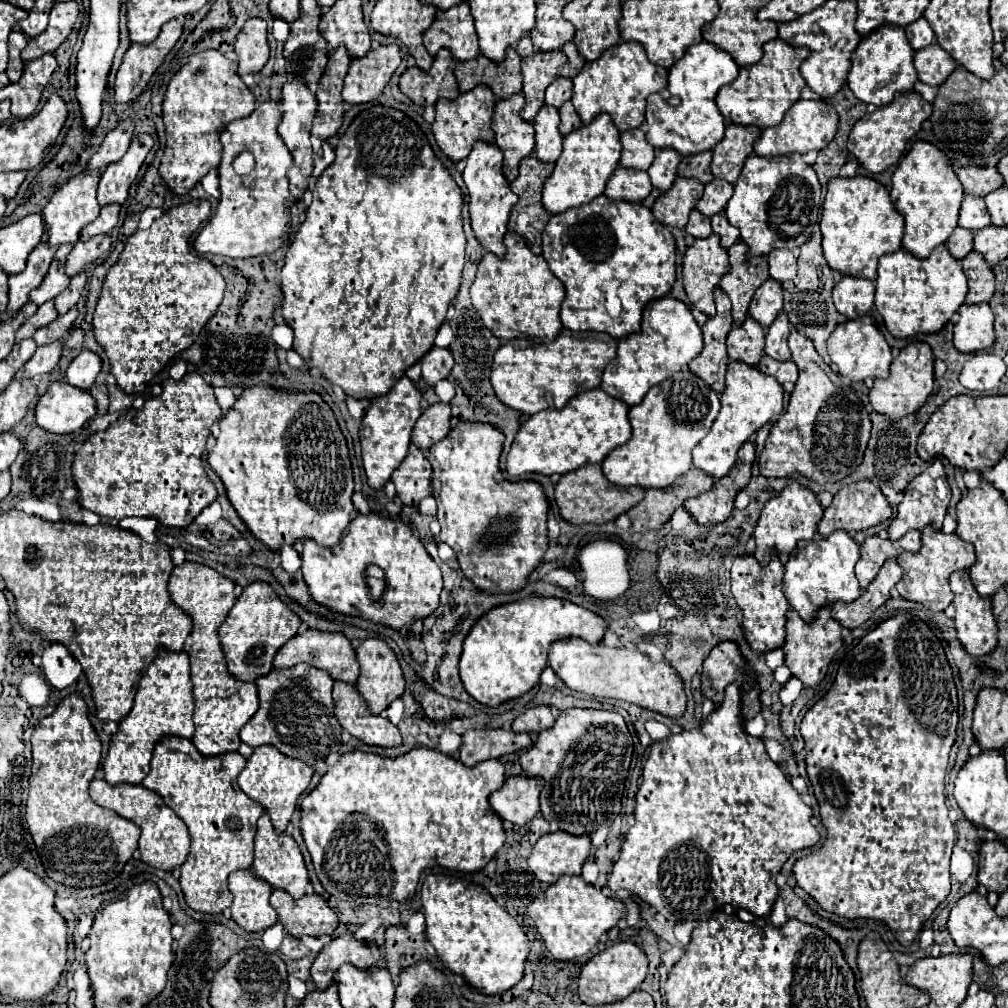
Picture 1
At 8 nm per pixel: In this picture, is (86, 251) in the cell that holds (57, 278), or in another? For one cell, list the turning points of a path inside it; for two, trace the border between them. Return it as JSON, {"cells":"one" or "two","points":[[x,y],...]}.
{"cells":"two","points":[[71,277],[68,276],[68,274],[66,274],[65,261],[67,260],[68,254],[70,254],[70,252],[74,249],[74,245]]}

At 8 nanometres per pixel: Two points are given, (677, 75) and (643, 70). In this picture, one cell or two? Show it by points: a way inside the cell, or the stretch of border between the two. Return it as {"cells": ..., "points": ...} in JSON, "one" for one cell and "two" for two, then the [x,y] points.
{"cells":"two","points":[[642,128],[645,122],[647,99],[652,94],[666,88],[668,69]]}

